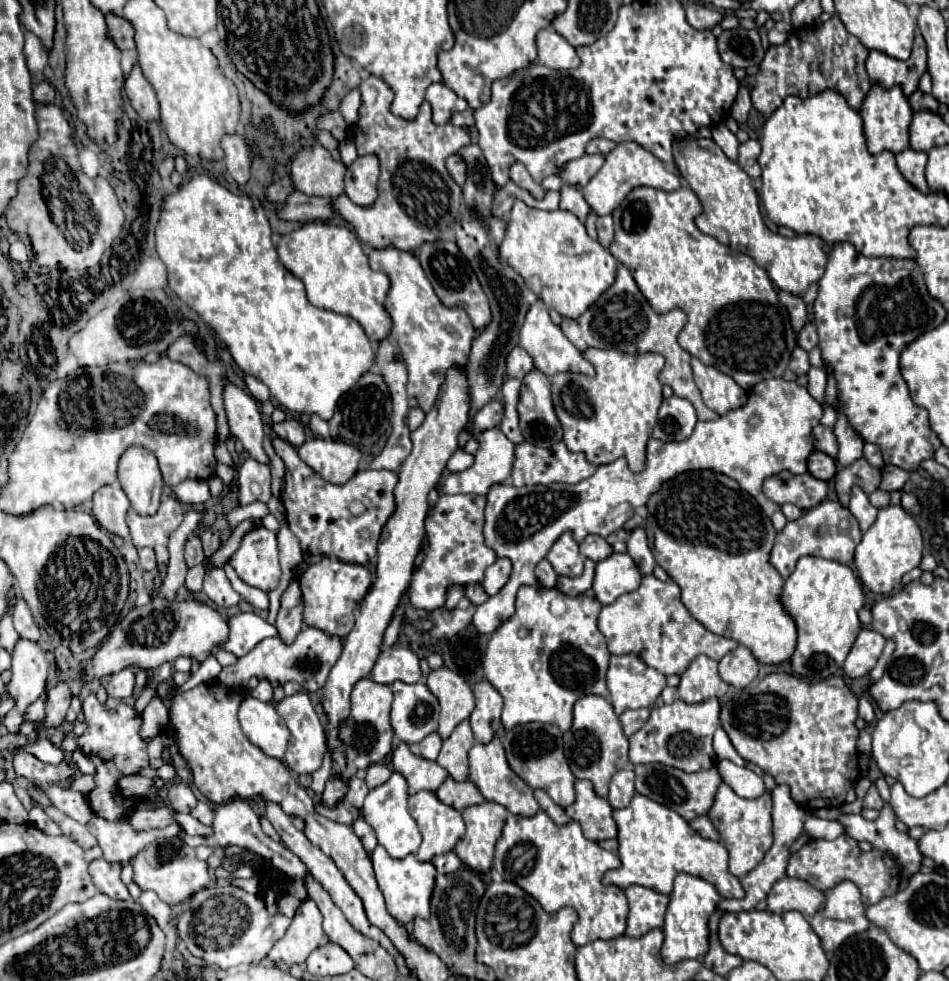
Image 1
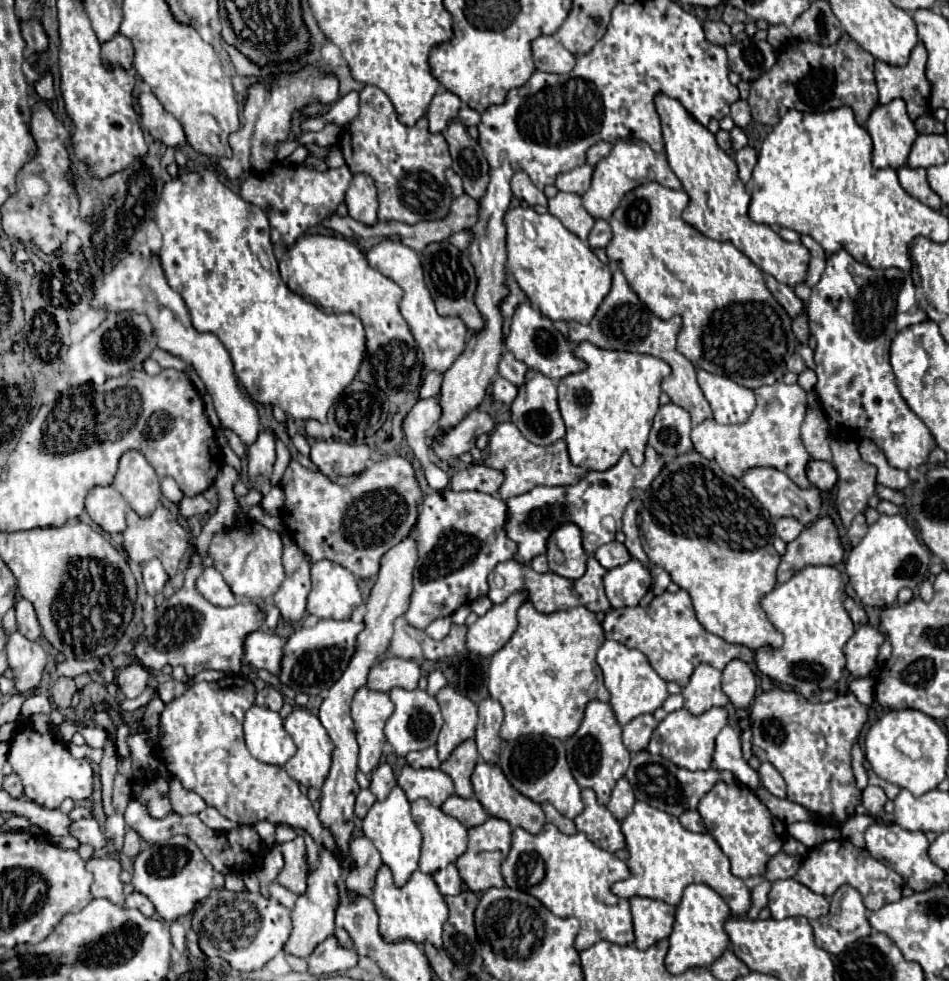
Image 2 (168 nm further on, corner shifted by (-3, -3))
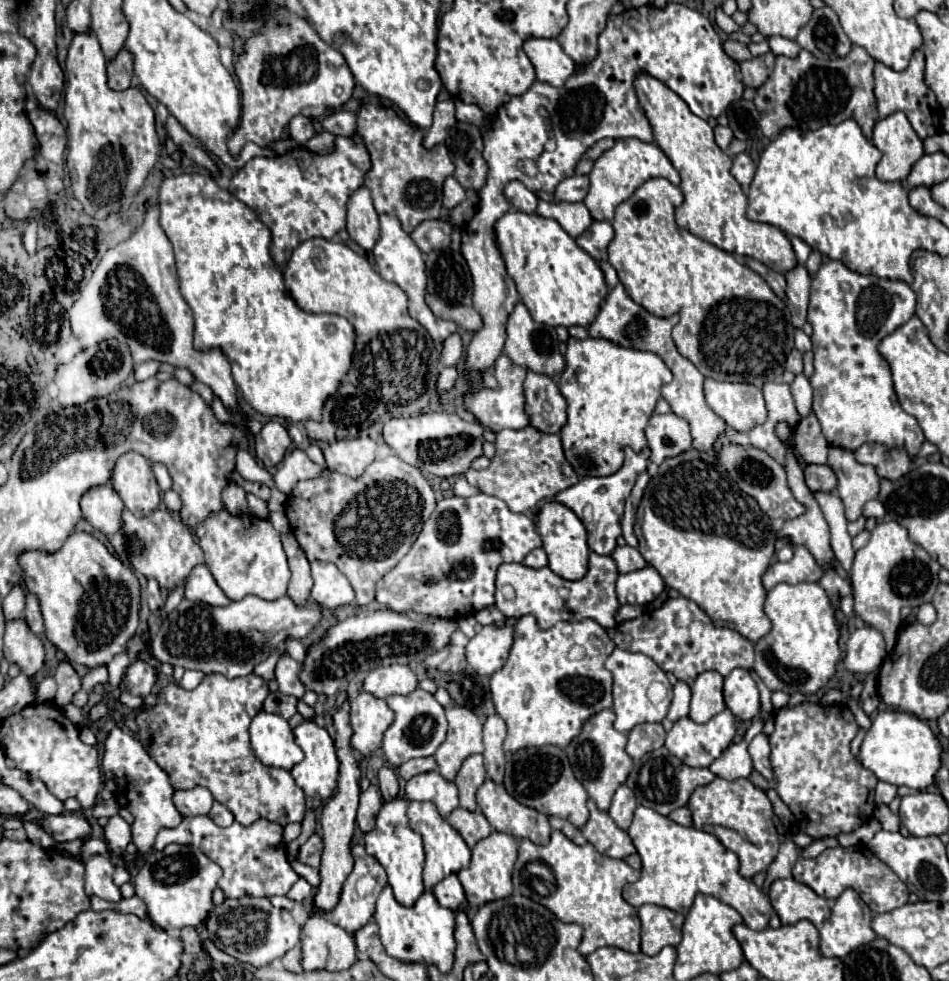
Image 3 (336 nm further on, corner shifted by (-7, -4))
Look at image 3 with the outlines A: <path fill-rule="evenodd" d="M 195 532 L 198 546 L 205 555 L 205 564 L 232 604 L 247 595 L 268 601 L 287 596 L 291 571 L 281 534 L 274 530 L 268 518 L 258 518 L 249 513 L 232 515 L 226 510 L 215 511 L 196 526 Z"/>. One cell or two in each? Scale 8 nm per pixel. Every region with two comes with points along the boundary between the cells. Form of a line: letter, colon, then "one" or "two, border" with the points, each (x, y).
A: one

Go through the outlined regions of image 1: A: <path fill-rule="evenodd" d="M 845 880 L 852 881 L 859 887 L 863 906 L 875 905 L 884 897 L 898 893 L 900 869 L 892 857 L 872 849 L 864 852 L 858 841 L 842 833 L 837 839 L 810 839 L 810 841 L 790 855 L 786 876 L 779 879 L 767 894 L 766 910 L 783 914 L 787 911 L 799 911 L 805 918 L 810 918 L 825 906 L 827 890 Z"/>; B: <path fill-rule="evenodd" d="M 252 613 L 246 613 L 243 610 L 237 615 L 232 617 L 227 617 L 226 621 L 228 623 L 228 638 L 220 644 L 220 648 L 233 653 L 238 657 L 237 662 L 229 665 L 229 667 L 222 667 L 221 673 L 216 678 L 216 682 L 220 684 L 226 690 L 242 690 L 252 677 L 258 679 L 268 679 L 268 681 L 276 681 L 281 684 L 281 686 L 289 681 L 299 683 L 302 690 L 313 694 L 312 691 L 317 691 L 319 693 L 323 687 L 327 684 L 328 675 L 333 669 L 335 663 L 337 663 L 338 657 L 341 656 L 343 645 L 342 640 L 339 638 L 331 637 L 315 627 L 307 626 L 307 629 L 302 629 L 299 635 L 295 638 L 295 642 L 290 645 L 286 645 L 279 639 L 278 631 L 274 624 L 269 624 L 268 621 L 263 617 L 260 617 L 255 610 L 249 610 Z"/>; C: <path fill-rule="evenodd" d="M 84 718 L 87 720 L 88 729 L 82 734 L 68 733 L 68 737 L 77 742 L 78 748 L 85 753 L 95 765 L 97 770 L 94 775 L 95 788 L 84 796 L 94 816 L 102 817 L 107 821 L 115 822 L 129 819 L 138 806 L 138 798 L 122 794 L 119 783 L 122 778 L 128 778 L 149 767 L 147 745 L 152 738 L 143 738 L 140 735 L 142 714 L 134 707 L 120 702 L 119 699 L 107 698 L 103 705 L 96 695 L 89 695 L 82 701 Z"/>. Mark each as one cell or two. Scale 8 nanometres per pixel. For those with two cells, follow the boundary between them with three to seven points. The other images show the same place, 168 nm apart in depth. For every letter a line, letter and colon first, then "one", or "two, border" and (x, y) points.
A: two, border (786, 876), (802, 878), (824, 893)
B: two, border (277, 636), (263, 638), (253, 648), (238, 658)
C: one

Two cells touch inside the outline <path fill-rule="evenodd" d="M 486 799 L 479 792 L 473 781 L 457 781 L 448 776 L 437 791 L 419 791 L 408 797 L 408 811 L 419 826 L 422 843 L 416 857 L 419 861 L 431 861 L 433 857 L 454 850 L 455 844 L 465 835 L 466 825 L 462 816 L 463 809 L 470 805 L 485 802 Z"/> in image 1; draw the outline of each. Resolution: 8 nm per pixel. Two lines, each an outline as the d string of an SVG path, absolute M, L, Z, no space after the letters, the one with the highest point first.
M448 776L434 793L442 803L450 805L459 812L470 805L477 805L486 801L473 781L470 779L457 781L451 776Z
M423 790L410 795L408 797L408 811L419 826L422 836L422 843L416 851L416 857L419 861L431 861L437 855L454 850L455 844L465 835L466 825L462 812L442 803L434 791Z

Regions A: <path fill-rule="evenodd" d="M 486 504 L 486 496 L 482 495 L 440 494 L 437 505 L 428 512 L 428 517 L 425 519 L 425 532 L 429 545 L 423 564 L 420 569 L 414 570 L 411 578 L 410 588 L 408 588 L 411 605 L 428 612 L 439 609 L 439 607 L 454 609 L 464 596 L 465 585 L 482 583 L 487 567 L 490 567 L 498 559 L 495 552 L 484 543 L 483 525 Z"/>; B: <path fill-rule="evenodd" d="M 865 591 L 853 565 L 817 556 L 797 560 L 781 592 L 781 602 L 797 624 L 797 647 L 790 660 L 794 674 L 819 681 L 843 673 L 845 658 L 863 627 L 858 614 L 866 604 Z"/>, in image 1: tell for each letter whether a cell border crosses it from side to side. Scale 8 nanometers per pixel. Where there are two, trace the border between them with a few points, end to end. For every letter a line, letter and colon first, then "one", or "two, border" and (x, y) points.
A: two, border (463, 586), (453, 583), (447, 589), (444, 606)
B: one

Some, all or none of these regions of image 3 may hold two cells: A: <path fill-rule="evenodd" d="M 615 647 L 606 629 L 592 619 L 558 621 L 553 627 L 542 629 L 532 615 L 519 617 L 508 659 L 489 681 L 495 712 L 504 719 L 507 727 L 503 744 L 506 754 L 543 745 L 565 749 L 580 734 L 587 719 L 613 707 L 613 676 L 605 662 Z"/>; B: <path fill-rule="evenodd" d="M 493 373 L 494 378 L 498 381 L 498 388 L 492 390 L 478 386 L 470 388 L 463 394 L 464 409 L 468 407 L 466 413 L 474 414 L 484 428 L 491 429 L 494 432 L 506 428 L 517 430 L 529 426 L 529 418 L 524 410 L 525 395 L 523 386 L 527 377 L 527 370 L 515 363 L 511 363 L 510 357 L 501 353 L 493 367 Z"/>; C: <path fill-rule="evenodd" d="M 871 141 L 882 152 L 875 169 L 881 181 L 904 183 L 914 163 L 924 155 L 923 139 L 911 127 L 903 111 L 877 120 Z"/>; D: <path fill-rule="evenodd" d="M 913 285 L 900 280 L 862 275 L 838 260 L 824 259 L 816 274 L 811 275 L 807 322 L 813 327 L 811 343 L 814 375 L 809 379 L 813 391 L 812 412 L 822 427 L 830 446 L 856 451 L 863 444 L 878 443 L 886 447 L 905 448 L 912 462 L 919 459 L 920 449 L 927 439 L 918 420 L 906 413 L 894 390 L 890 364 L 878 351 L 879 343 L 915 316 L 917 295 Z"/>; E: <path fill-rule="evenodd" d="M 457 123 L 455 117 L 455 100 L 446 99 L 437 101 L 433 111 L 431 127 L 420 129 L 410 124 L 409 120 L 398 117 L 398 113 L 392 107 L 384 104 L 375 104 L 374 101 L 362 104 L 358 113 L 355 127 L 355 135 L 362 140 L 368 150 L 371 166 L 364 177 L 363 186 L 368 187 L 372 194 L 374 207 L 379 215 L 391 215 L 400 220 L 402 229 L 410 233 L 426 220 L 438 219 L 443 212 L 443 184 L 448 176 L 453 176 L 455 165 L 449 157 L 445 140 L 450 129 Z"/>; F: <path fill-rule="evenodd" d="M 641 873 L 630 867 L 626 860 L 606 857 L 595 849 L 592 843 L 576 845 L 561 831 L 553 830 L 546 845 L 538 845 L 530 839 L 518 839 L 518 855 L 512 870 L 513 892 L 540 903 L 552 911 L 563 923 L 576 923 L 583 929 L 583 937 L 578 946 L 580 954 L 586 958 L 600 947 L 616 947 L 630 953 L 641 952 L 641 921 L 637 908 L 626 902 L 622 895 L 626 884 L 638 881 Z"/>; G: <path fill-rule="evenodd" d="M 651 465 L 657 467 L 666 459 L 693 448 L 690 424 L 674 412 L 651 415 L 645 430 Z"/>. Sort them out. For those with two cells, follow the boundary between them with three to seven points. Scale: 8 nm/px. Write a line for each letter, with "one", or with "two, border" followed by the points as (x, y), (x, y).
A: one
B: one
C: one
D: one
E: two, border (427, 130), (423, 138), (425, 146), (429, 148), (442, 141), (444, 142)
F: one
G: one

